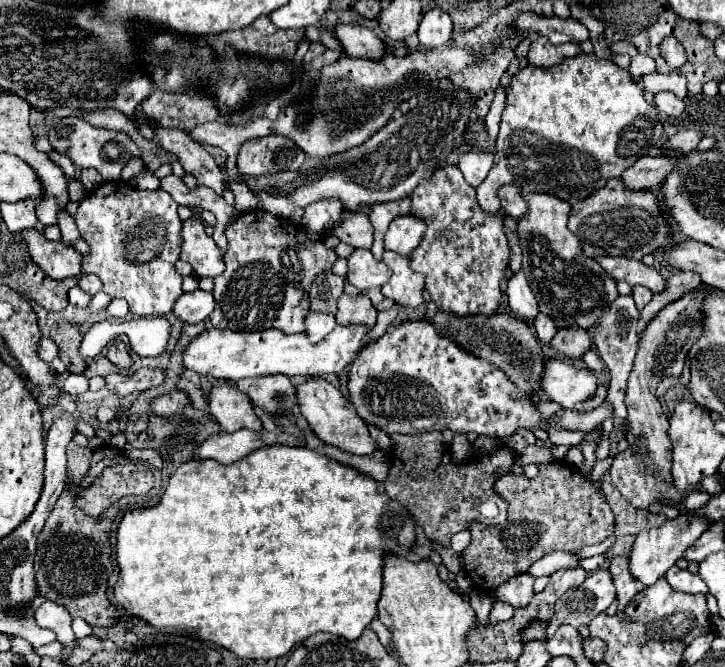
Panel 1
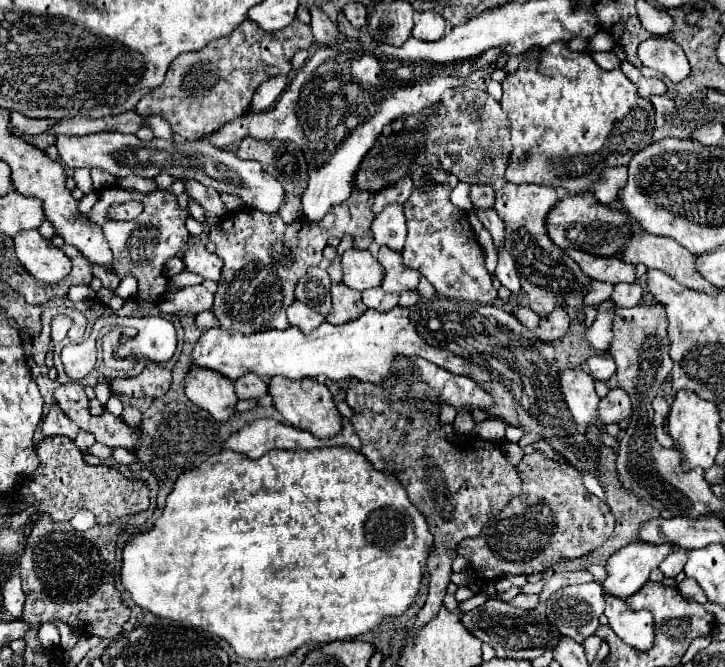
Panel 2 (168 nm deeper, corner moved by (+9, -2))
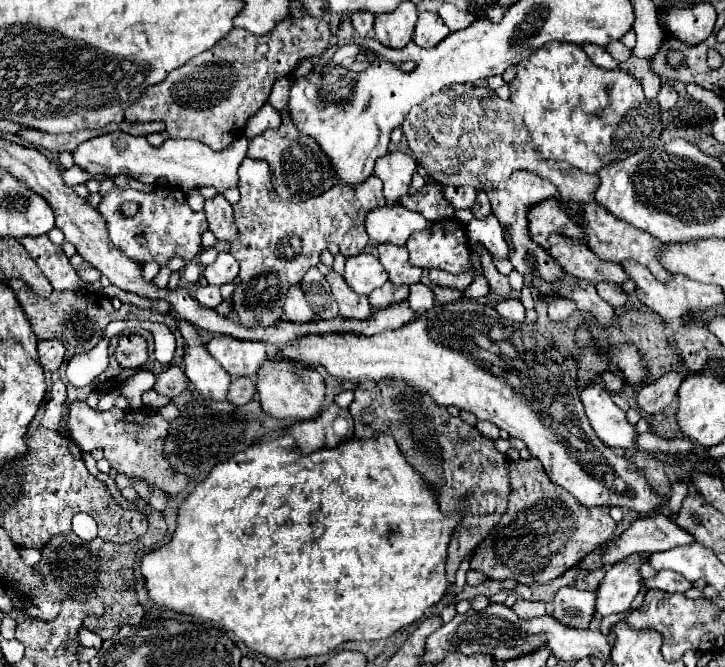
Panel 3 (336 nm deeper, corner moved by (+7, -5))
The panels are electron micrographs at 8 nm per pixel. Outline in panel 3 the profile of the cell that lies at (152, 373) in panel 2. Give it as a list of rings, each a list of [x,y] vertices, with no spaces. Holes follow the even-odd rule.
[[[169,366],[165,372],[161,372],[157,376],[155,390],[169,398],[177,398],[187,388],[187,384],[189,384],[189,380],[187,380],[185,372],[179,366]]]

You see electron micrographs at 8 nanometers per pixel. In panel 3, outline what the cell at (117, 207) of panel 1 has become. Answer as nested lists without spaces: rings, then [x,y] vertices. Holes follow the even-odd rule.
[[[113,186],[109,194],[103,196],[99,208],[103,218],[107,220],[109,236],[117,248],[121,248],[129,258],[137,260],[139,264],[145,262],[159,262],[165,266],[173,256],[181,256],[185,262],[191,262],[201,250],[201,234],[209,230],[205,214],[193,212],[187,204],[185,192],[179,188],[155,188],[153,192],[139,192],[133,188],[119,188]],[[123,202],[135,202],[139,206],[139,212],[133,216],[121,214]]]

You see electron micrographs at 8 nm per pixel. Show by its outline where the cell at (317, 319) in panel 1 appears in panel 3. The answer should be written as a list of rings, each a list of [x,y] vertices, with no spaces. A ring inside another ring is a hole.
[[[299,284],[289,288],[283,310],[285,310],[285,318],[291,322],[311,322],[315,318],[315,312],[305,302],[305,296],[303,296]]]

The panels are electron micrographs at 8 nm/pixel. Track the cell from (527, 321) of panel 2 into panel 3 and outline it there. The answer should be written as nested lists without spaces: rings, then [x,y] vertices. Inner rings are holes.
[[[505,298],[505,300],[501,300],[501,302],[495,306],[495,310],[497,310],[501,316],[509,318],[509,320],[525,322],[525,308],[523,308],[523,304],[521,304],[519,298]]]

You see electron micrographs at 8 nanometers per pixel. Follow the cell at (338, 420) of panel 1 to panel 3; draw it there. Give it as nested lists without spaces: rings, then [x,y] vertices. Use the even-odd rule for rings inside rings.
[[[271,358],[261,364],[255,376],[255,388],[259,394],[261,408],[273,416],[273,418],[293,418],[293,420],[309,420],[317,416],[321,404],[323,404],[323,394],[325,394],[325,382],[323,376],[311,368],[305,366],[297,360],[279,360]]]

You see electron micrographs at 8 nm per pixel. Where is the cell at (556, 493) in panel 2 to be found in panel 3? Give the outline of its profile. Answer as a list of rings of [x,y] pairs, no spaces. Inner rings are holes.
[[[537,458],[531,460],[517,460],[509,464],[509,480],[511,480],[511,494],[507,512],[501,516],[499,524],[491,530],[489,538],[483,540],[473,554],[471,568],[483,572],[491,580],[505,580],[511,578],[519,584],[535,586],[535,584],[547,584],[549,580],[559,578],[565,570],[579,564],[589,552],[597,550],[599,546],[605,546],[615,532],[615,520],[609,516],[609,508],[585,508],[581,502],[575,500],[573,494],[563,490],[561,486],[553,484],[541,468],[541,462]]]

